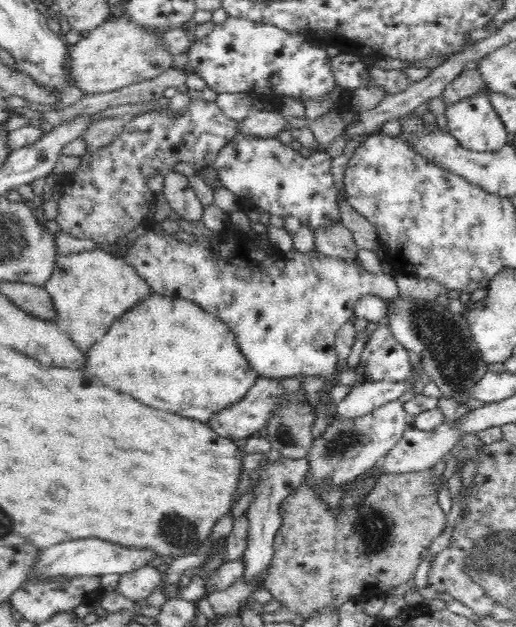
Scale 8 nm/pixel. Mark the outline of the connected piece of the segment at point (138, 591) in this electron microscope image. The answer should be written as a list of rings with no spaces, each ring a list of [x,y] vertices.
[[[144,565],[131,572],[121,574],[117,590],[133,601],[143,600],[153,593],[153,589],[162,582],[163,567]]]

